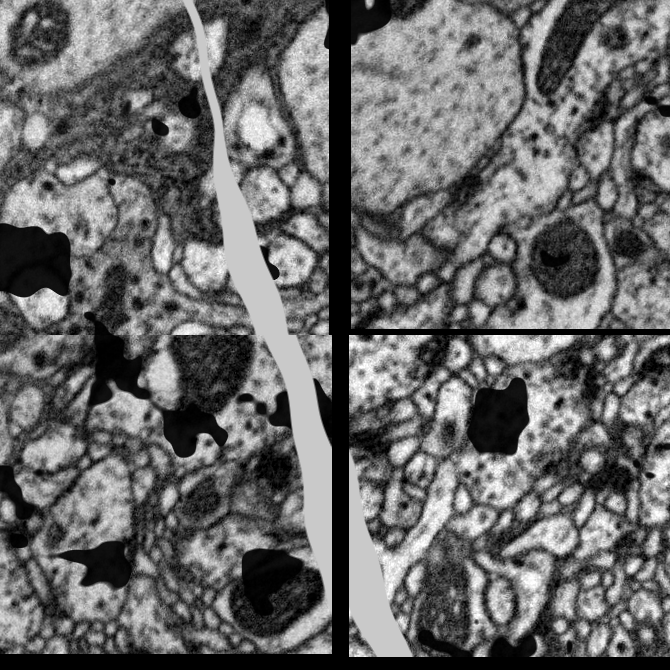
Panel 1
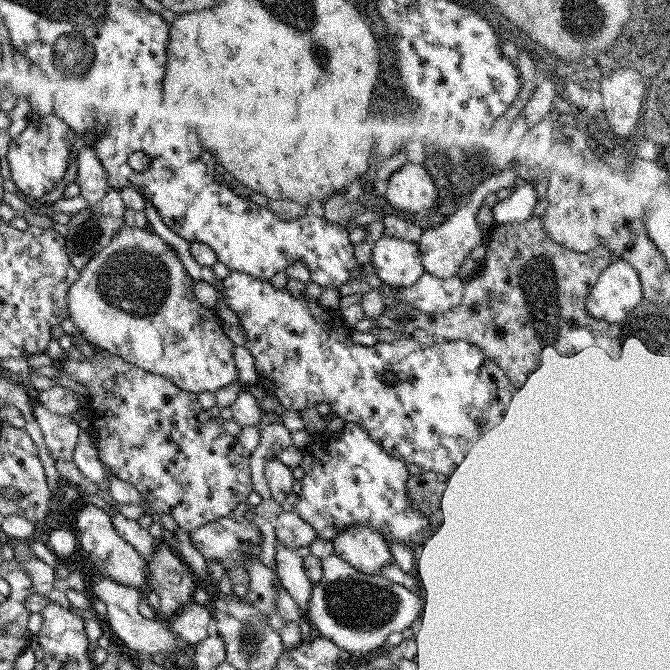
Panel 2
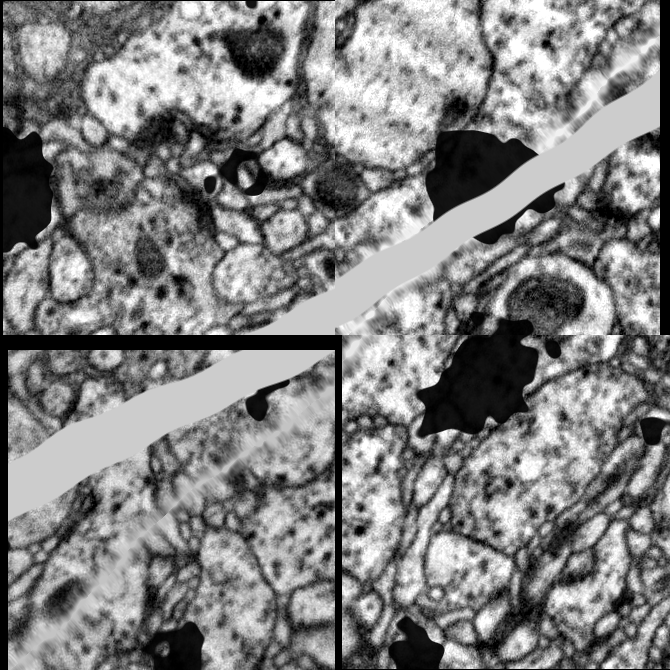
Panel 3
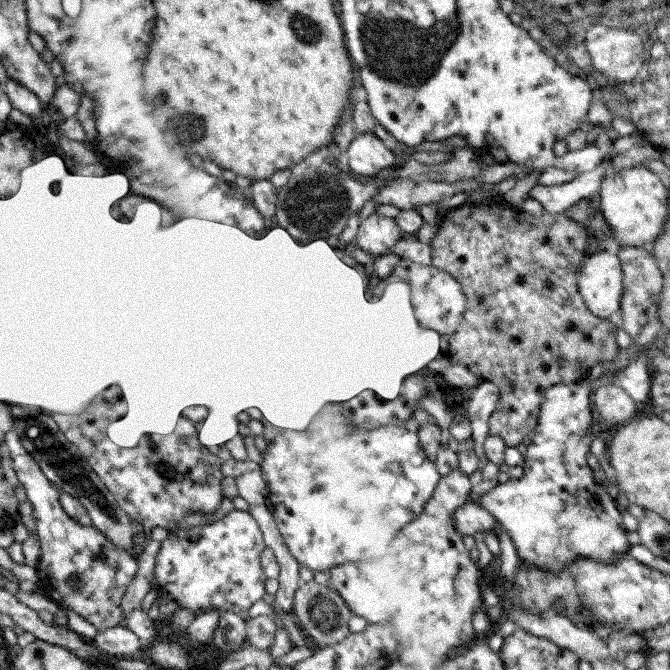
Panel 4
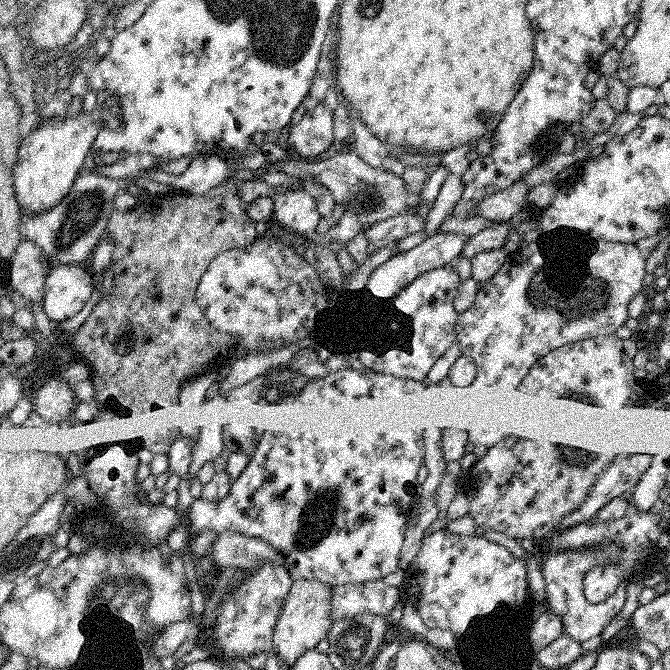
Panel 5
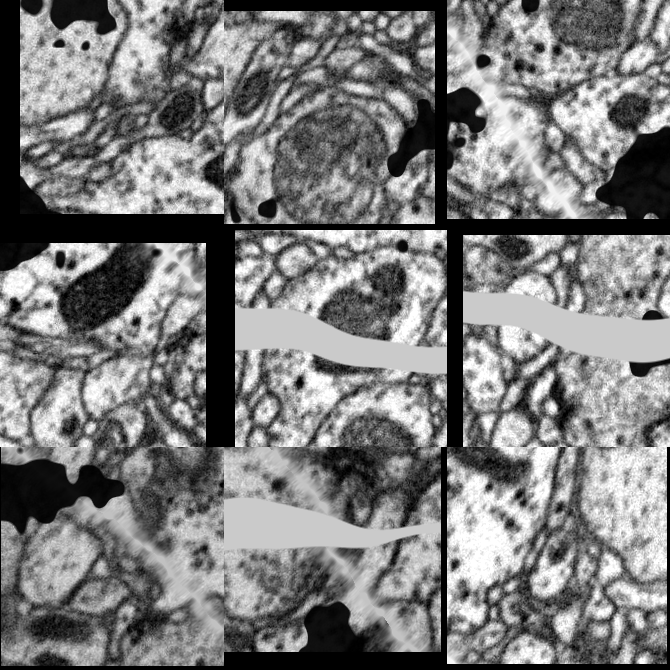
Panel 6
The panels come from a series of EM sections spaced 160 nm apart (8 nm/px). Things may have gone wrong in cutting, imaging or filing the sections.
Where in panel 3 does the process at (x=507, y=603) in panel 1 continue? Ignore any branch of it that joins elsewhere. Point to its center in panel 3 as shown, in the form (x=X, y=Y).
(x=519, y=641)

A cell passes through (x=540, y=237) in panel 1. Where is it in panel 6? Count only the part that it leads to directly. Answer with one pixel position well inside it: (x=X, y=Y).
(x=380, y=303)

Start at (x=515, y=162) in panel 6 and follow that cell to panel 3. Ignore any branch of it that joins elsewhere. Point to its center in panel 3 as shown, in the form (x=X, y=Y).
(x=471, y=575)

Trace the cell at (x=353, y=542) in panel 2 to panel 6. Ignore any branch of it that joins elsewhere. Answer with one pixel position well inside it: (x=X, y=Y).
(x=57, y=420)

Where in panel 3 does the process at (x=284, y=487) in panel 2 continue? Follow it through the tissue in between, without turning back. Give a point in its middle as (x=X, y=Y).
(x=429, y=479)

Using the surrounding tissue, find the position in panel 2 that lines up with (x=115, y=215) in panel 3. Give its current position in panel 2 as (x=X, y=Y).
(x=567, y=233)

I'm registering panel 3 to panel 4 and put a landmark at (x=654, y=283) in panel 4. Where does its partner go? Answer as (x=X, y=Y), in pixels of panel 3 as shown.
(x=16, y=275)

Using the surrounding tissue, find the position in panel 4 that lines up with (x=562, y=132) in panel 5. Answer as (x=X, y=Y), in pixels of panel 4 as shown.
(x=111, y=148)

